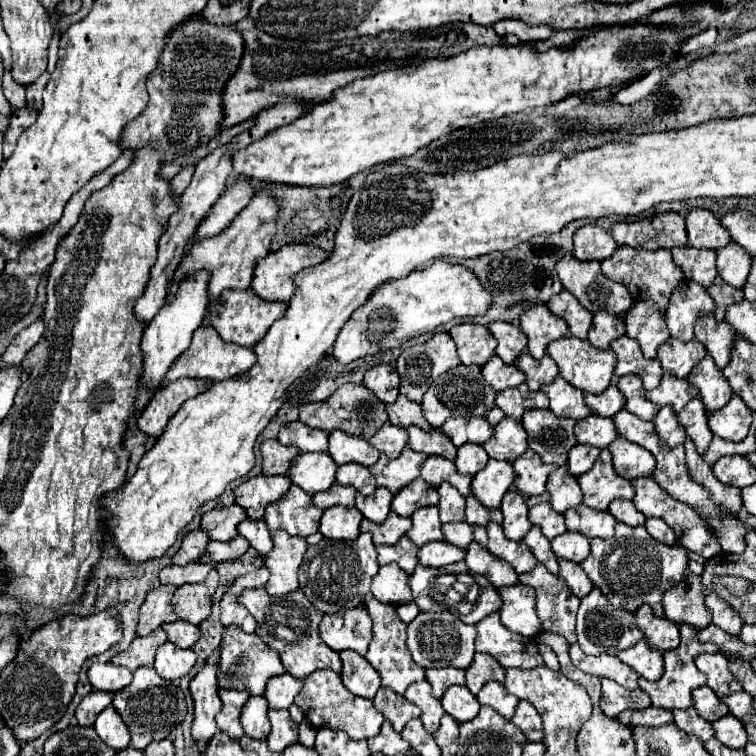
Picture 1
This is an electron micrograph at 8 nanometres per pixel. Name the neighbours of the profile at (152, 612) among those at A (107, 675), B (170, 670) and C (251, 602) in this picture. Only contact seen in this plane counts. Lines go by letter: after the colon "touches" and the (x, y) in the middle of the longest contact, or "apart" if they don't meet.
A: apart
B: apart
C: apart

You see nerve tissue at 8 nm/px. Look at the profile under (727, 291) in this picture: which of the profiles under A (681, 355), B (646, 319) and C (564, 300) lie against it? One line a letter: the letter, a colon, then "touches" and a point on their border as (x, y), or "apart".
A: apart
B: apart
C: apart

